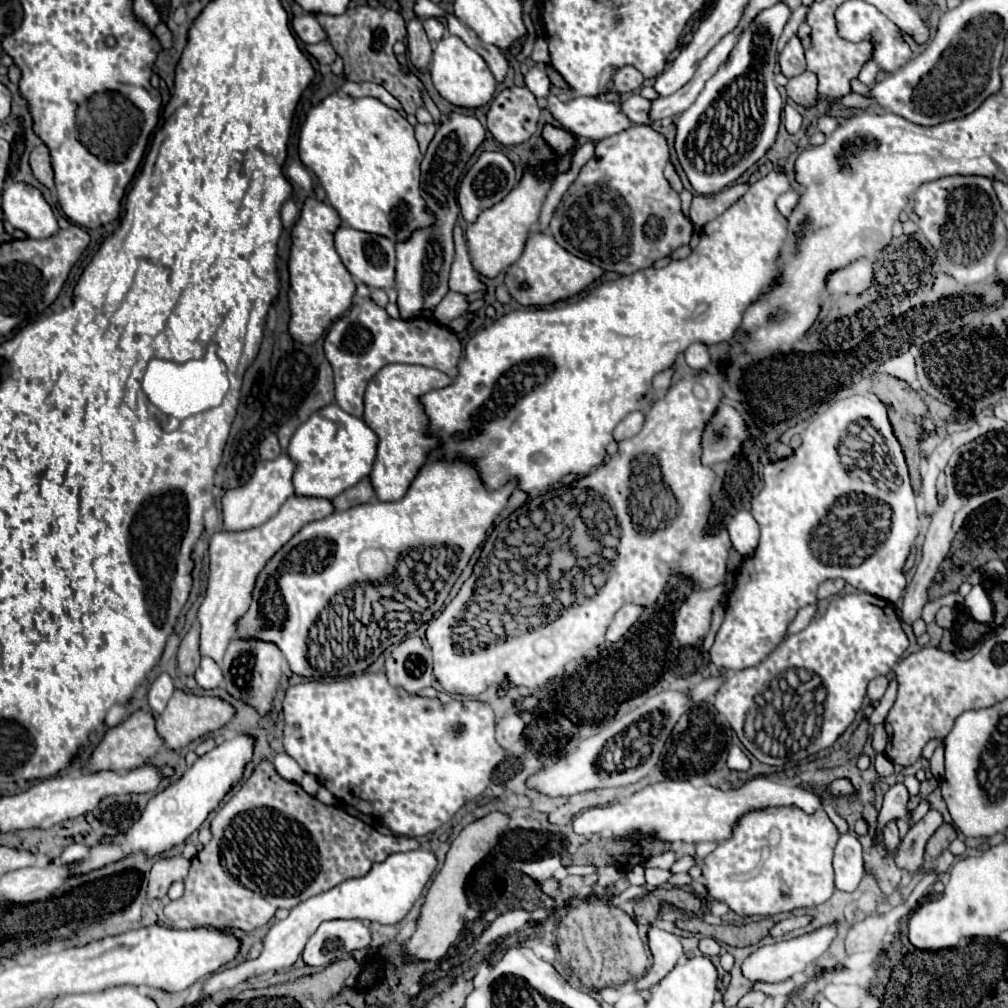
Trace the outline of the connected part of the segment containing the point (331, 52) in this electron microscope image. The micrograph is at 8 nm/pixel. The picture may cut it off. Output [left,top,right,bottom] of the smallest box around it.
[305,41,337,65]

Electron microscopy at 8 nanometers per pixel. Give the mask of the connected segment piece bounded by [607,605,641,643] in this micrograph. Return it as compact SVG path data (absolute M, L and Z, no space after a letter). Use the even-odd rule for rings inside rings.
M625 605L625 607L621 607L621 609L617 611L613 623L611 623L609 629L607 629L607 639L609 639L611 643L619 641L621 635L623 635L625 631L629 631L629 627L639 619L639 615L641 615L641 607L637 607L637 605Z

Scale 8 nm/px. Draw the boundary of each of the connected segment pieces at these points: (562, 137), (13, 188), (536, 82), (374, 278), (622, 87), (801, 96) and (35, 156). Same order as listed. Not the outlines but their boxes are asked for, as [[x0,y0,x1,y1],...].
[[543,125,575,153],[1,183,57,239],[525,67,549,97],[335,225,395,289],[613,65,645,95],[787,71,817,107],[29,145,55,191]]

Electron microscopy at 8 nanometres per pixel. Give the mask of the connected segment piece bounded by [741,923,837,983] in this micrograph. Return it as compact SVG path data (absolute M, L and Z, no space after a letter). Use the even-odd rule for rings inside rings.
M835 923L831 925L823 925L811 933L805 933L801 937L795 939L787 939L787 941L777 941L773 945L763 945L759 949L755 949L745 961L743 961L743 975L751 981L767 981L767 983L779 983L785 981L789 977L793 977L795 973L803 973L807 969L807 965L811 965L813 961L817 961L833 943L833 939L837 937L837 927Z

